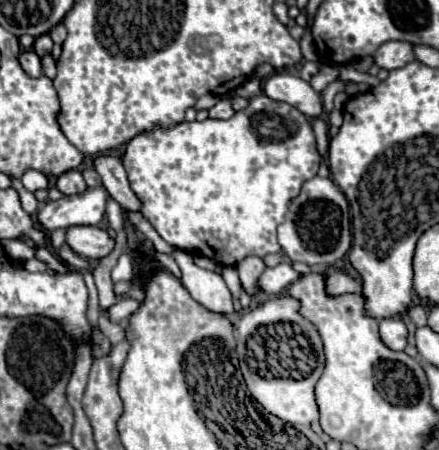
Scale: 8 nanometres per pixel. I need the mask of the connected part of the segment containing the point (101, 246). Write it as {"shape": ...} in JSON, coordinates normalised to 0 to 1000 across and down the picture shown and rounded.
{"shape":[[[159,504],[150,540],[196,576],[232,576],[260,558],[264,536],[228,504]]]}

